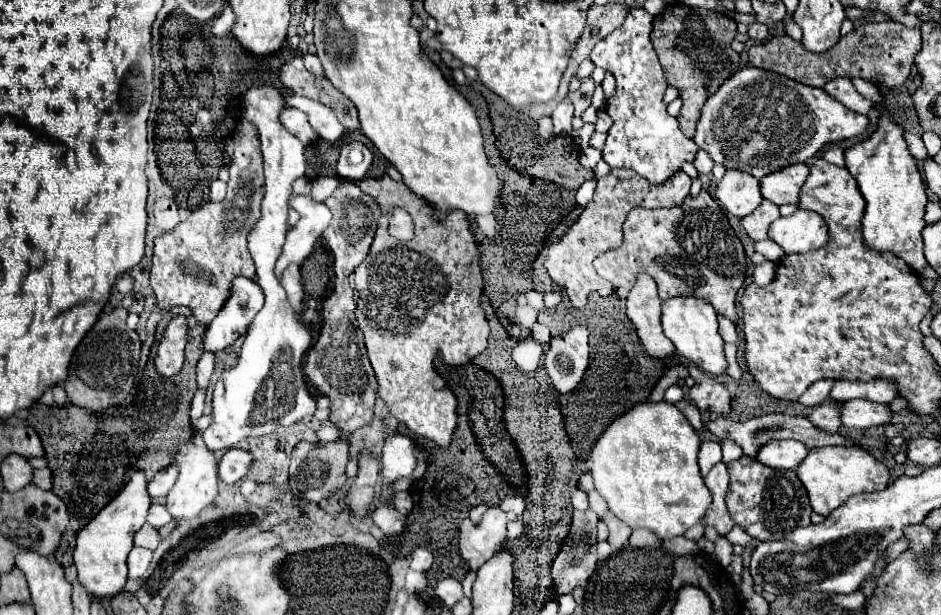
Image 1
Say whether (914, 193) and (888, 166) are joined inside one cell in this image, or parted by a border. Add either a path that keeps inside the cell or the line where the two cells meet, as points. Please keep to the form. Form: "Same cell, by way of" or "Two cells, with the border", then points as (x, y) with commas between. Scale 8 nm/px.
Same cell, by way of (891, 189)

